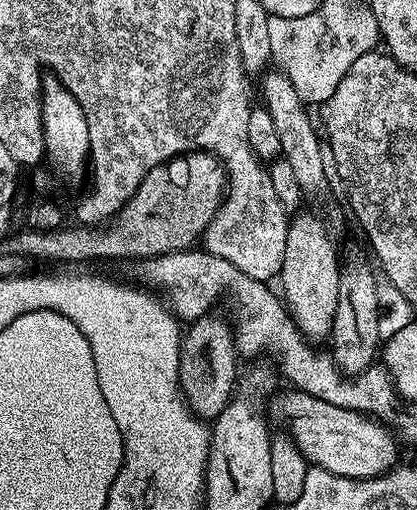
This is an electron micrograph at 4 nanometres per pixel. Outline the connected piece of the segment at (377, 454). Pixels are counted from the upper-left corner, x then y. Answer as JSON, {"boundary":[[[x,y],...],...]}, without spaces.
{"boundary":[[[293,387],[286,390],[286,393],[272,394],[267,413],[274,422],[282,421],[289,428],[286,429],[288,436],[293,438],[310,466],[351,479],[367,479],[380,477],[398,464],[399,442],[393,430],[380,421],[347,407],[335,407],[335,403],[323,403],[323,399],[299,393]]]}

